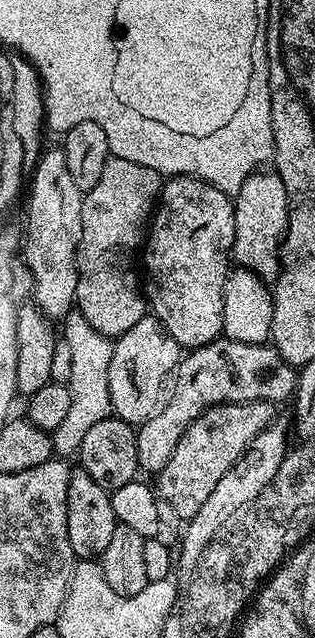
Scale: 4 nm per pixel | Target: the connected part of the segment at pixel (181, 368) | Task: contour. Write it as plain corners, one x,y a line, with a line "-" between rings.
226,337
214,339
203,347
188,350
180,358
178,367
173,372
174,382
179,382
175,392
166,396
165,402
150,415
145,422
138,424
137,461
140,472
148,471
151,477
158,476
177,441
189,429
189,425
202,411
210,407
220,407
223,403
273,403
282,405
294,396
297,386
297,371
286,363
274,345
261,343
238,343

